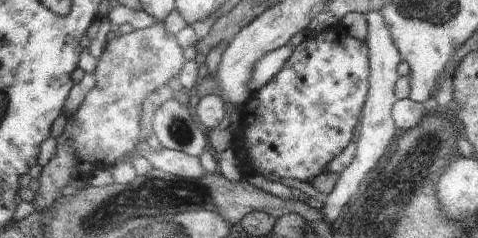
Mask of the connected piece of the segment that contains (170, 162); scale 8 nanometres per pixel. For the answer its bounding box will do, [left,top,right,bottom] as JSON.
[139,140,208,178]

